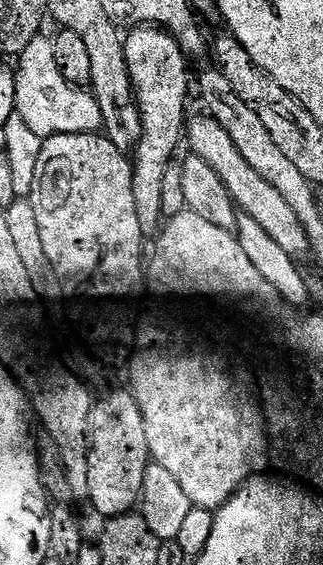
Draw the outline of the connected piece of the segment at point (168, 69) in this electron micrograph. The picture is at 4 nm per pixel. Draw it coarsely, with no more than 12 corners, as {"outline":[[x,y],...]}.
{"outline":[[138,24],[124,56],[142,117],[132,196],[143,235],[163,225],[164,168],[192,94],[169,30]]}

